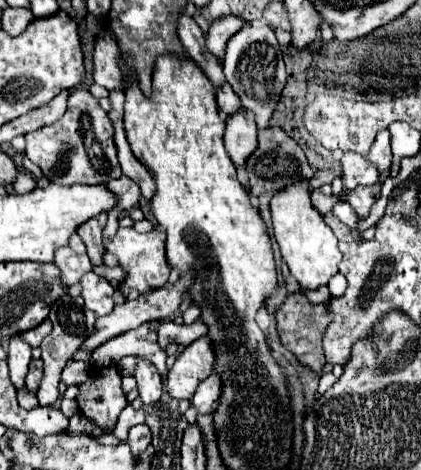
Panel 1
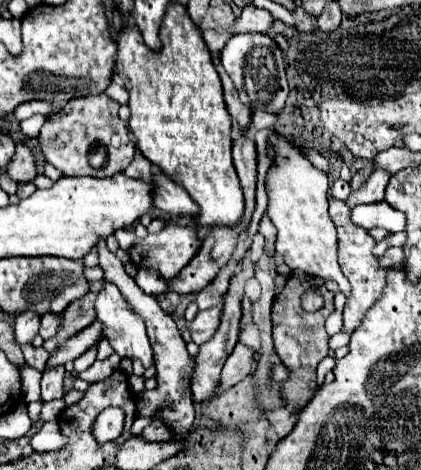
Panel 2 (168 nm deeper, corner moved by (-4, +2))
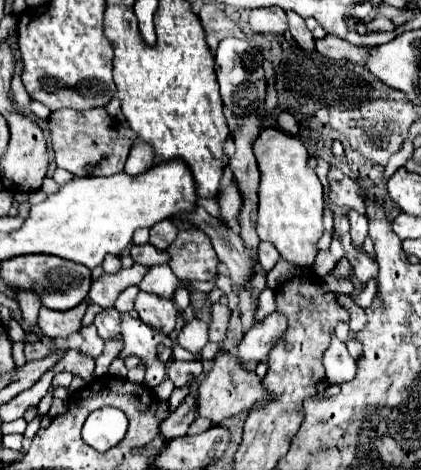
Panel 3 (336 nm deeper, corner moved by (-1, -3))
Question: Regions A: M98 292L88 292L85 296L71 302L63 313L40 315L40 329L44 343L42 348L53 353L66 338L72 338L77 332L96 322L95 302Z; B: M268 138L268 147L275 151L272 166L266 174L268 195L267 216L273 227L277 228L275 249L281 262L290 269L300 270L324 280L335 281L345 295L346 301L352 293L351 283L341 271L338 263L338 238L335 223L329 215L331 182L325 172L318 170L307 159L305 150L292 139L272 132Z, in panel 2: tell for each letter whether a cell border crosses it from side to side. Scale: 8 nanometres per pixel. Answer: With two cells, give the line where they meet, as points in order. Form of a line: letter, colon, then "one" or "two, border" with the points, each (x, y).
A: two, border (62, 313), (56, 333), (44, 340)
B: one

